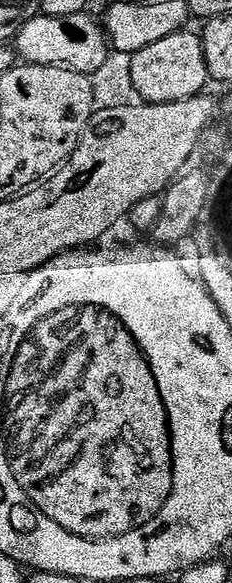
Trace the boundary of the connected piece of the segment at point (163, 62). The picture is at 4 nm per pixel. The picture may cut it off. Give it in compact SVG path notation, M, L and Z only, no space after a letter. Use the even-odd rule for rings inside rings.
M184 29L165 37L165 41L157 41L157 45L149 45L149 49L141 49L132 55L132 81L134 93L145 103L185 101L206 92L209 76L202 38L191 29Z

